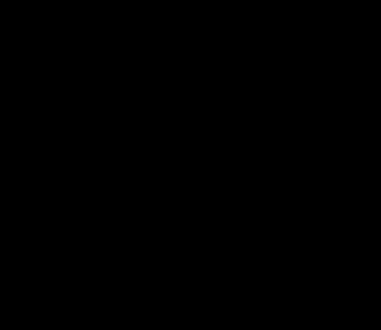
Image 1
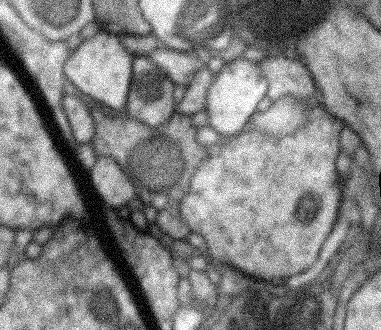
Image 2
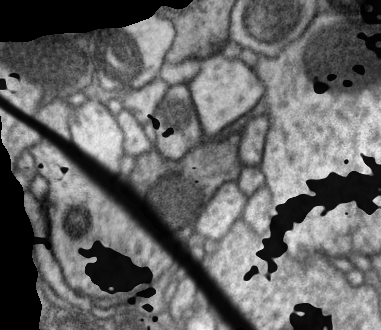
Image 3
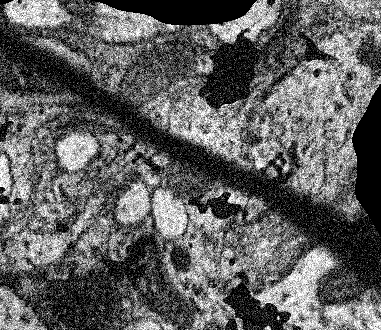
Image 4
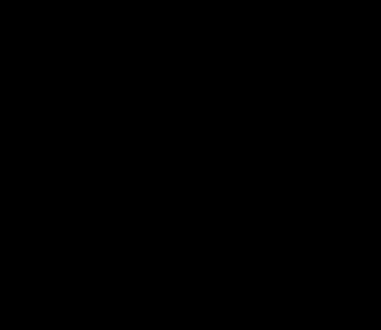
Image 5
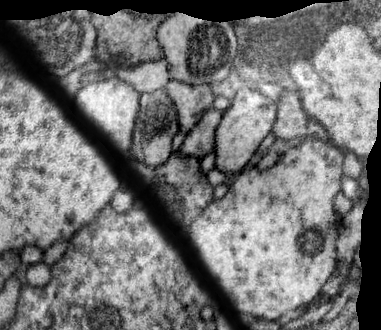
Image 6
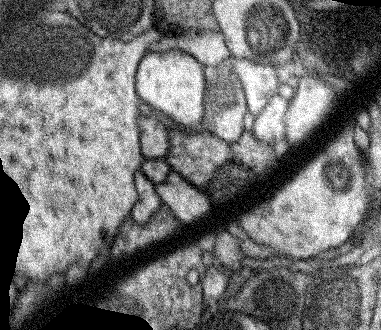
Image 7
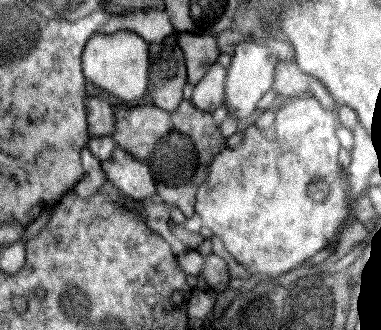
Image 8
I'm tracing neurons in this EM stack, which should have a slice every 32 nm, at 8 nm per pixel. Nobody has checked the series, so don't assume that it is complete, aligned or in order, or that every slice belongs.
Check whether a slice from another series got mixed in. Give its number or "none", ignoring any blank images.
4

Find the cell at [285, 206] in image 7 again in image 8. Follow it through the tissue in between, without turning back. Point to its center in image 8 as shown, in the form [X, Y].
[274, 205]

